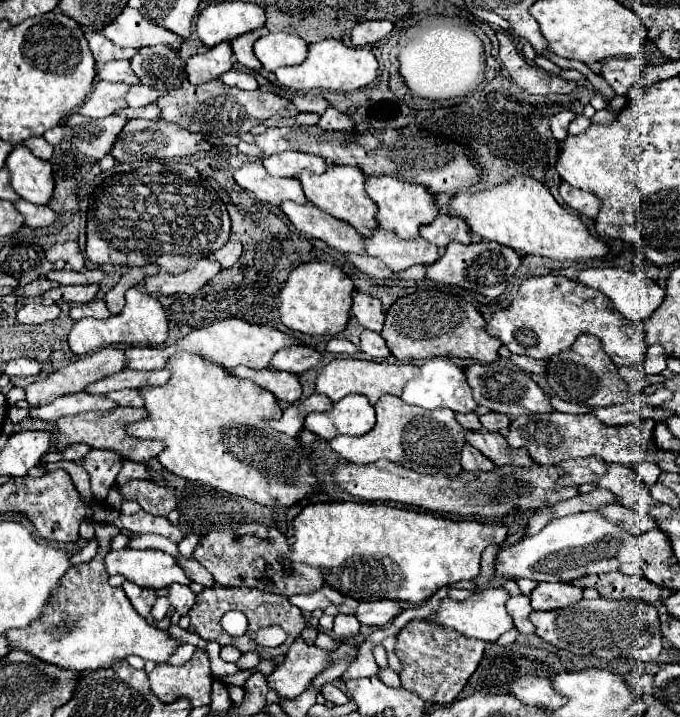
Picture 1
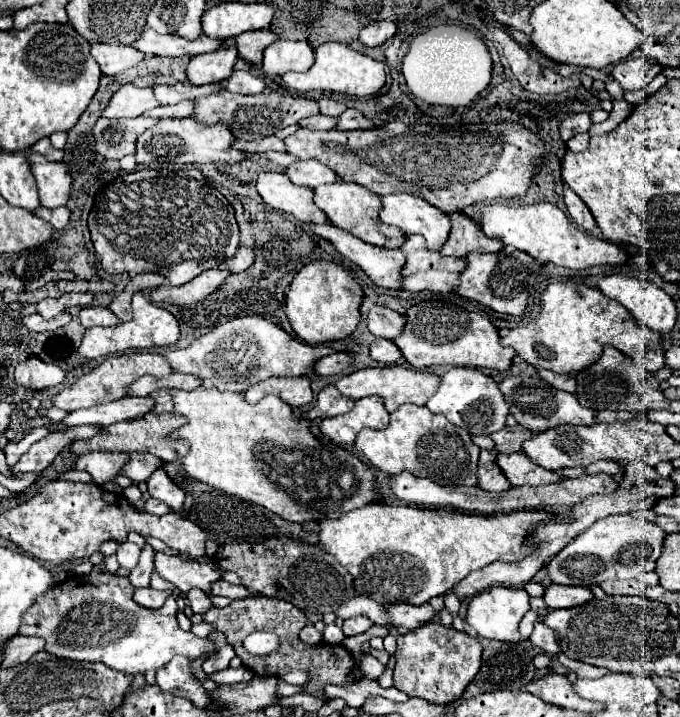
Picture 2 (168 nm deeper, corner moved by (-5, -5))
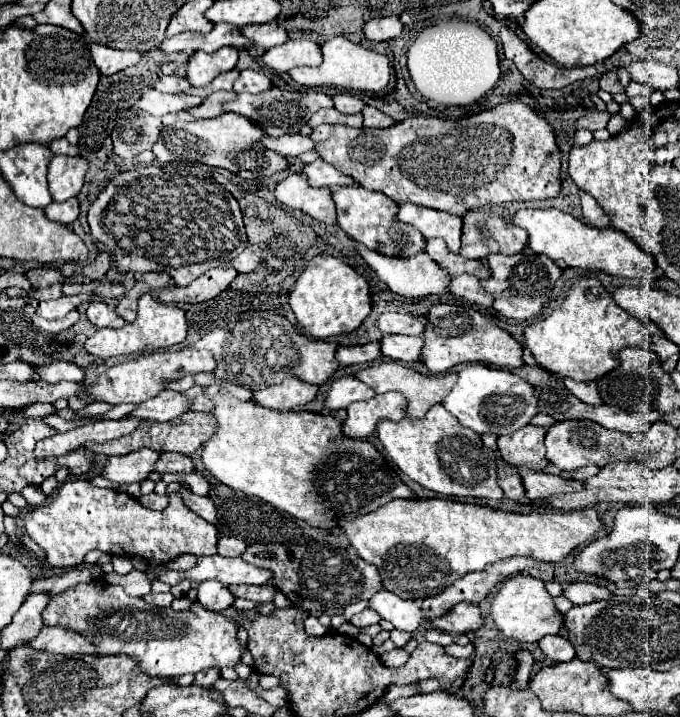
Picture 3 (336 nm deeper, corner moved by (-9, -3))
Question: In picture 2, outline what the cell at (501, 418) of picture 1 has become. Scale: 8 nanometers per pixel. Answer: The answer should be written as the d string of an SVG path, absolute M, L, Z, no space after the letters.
M515 425L515 427L505 427L497 433L491 435L491 439L495 441L495 449L499 453L505 453L505 455L511 455L511 453L521 453L521 445L523 441L531 439L533 433L521 425Z

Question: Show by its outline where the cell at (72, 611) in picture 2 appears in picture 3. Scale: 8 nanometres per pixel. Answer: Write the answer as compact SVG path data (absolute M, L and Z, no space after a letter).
M105 581L79 583L59 595L49 597L47 607L43 609L43 625L47 627L63 627L87 637L91 645L97 647L97 655L127 655L137 667L149 677L165 677L175 679L185 673L197 673L201 669L223 669L233 667L241 661L241 645L235 637L237 625L223 617L221 613L213 613L195 603L189 611L173 611L171 607L157 607L145 603L141 597L127 595L121 585L109 585Z

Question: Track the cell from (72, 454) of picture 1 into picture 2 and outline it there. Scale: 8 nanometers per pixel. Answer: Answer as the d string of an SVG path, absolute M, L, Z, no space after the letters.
M93 451L93 453L81 455L77 459L75 467L81 471L87 471L97 485L105 485L105 483L113 481L117 475L121 475L127 461L129 461L129 453Z

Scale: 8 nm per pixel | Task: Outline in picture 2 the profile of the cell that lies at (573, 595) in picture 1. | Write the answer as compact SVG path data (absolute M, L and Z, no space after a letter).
M549 585L543 599L551 609L567 609L567 607L577 607L581 603L587 603L591 597L593 597L593 593L585 587Z

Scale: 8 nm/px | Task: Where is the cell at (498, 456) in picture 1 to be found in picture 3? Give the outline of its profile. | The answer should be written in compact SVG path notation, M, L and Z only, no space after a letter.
M521 467L519 475L523 479L523 487L525 487L527 497L531 501L539 501L539 499L545 499L549 495L557 495L557 493L577 491L583 485L581 481L563 479L553 473L535 473L533 469L527 469L527 467Z

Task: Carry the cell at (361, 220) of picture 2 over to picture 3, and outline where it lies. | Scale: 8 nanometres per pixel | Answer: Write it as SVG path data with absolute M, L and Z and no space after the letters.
M351 185L351 187L341 187L333 193L333 201L337 205L337 223L339 227L353 237L355 241L367 245L373 251L379 251L383 255L391 257L409 257L417 251L423 251L425 239L423 235L413 229L411 225L405 225L395 219L397 215L397 203L393 203L387 195L369 191L361 185Z

